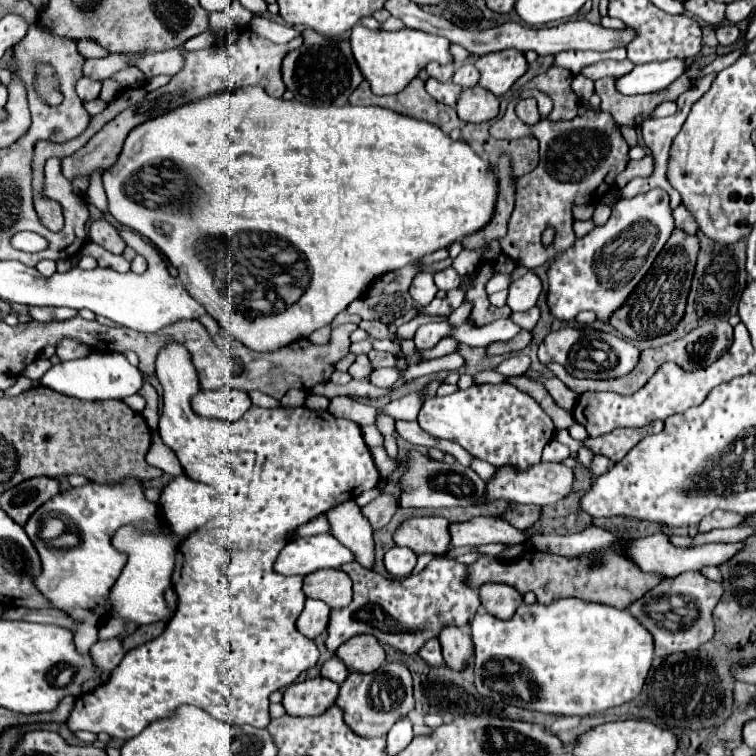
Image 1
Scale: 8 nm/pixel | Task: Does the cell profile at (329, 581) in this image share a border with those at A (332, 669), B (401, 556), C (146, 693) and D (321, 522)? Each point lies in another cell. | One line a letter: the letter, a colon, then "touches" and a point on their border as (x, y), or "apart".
A: apart
B: apart
C: touches (302, 588)
D: apart

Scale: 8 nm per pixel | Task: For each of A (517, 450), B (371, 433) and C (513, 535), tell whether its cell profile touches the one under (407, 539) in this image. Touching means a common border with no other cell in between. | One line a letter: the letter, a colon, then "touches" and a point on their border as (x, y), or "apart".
A: apart
B: apart
C: touches (449, 534)

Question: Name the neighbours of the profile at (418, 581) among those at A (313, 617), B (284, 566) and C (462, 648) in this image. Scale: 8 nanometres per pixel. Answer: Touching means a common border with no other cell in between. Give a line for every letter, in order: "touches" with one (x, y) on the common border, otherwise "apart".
A: touches (328, 619)
B: touches (345, 563)
C: touches (454, 625)

